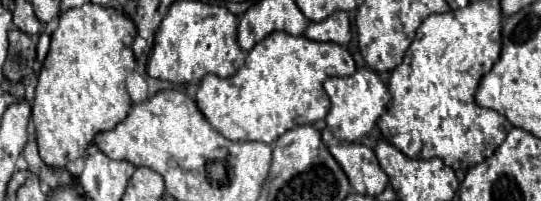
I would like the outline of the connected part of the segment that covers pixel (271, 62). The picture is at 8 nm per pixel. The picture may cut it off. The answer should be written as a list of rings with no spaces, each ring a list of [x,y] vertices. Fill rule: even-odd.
[[[275,31],[249,51],[245,65],[233,77],[221,79],[217,75],[205,75],[201,79],[201,87],[197,91],[197,105],[199,105],[201,113],[207,117],[207,121],[223,137],[227,137],[231,141],[273,143],[275,139],[279,139],[285,131],[289,131],[293,127],[325,119],[325,115],[329,113],[331,101],[323,89],[323,81],[331,75],[353,75],[355,73],[355,63],[347,55],[349,53],[343,45],[319,43],[319,41],[311,41],[303,35],[293,37],[289,33]]]

